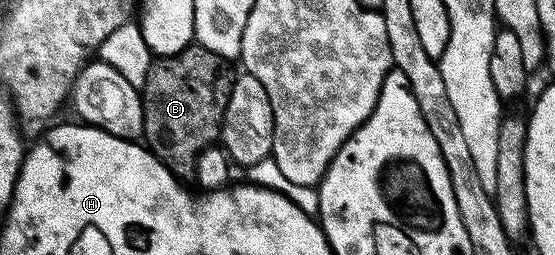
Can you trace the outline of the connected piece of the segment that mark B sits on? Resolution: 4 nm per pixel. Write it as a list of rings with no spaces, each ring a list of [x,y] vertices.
[[[193,43],[174,55],[156,57],[146,71],[145,83],[140,93],[144,112],[142,141],[148,152],[154,154],[175,177],[195,178],[198,155],[221,136],[221,126],[224,124],[224,112],[234,84],[234,74],[232,75],[231,67],[220,57],[223,56],[217,50]]]

